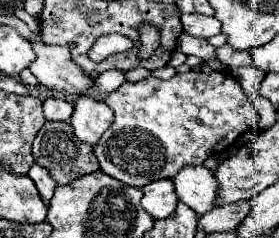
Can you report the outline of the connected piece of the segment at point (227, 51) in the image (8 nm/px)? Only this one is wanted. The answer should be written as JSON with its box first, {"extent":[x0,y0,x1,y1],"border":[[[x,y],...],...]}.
{"extent":[216,45,252,69],"border":[[[230,45],[218,47],[216,53],[218,53],[218,59],[220,59],[228,69],[252,65],[252,55],[250,55],[250,53],[246,53],[246,51],[234,51]]]}

